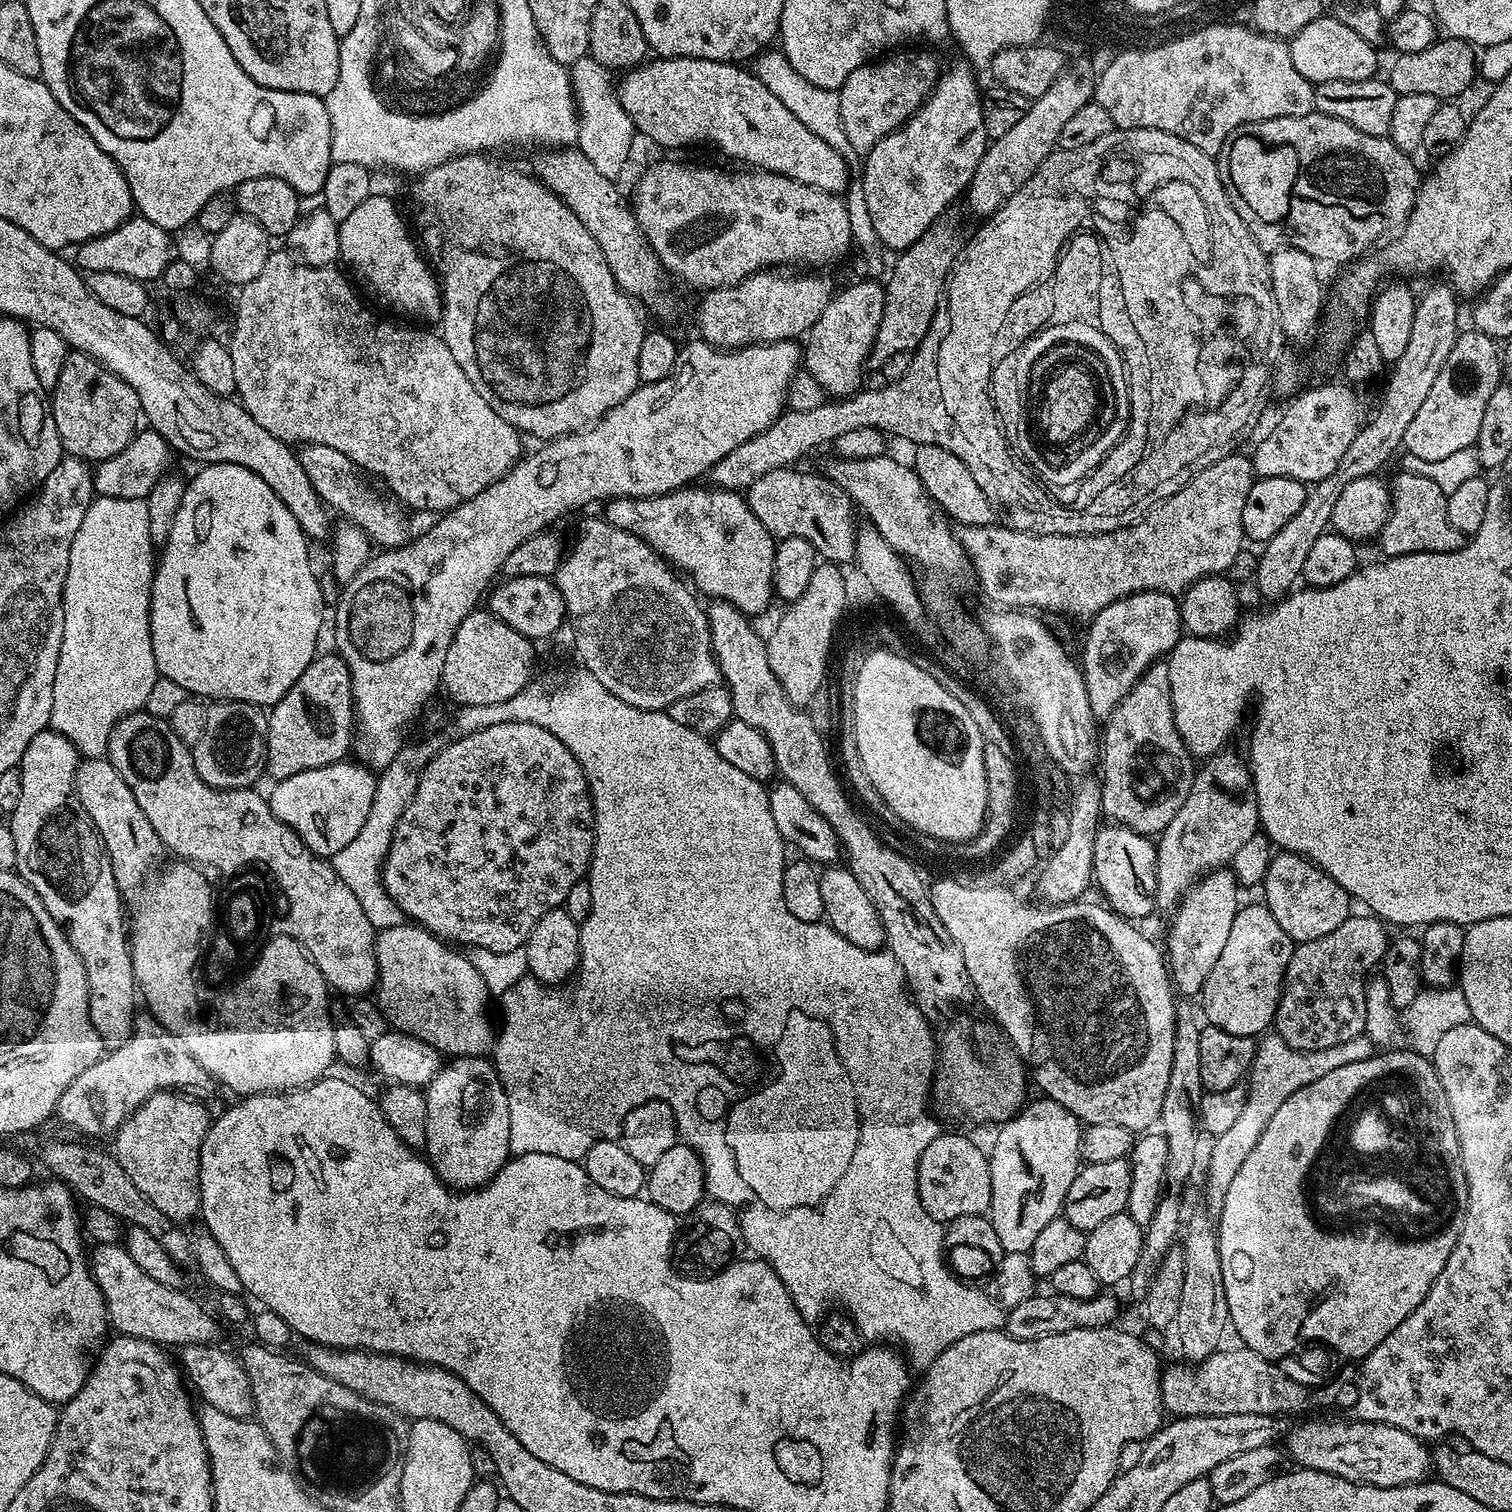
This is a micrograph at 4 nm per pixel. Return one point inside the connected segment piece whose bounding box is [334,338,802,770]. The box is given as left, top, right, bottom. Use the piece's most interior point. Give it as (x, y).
(395, 620)

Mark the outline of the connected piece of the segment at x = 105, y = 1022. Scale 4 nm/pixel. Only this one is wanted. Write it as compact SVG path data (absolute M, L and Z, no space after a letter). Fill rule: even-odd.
M51 730L39 732L30 738L26 754L19 762L22 774L22 798L10 813L16 851L15 871L42 898L42 906L63 928L72 948L82 958L82 966L88 979L90 1018L97 1034L105 1045L115 1046L131 1036L134 1031L132 1015L138 1004L136 975L132 969L130 936L126 931L124 904L118 886L114 882L114 870L104 849L102 838L76 793L76 768L82 757L75 746L62 734Z

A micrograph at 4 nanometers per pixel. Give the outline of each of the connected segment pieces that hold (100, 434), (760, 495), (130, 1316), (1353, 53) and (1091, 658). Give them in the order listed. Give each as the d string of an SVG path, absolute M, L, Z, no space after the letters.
M69 351L66 366L62 366L56 387L51 389L50 403L54 426L58 426L60 447L78 460L99 462L118 454L142 424L135 390L85 352Z
M796 466L778 468L758 477L746 489L748 508L773 538L806 538L825 561L844 566L856 554L858 520L852 517L852 500L833 480L798 469Z
M123 1243L96 1244L90 1252L90 1267L92 1277L104 1295L104 1305L108 1311L109 1325L121 1336L137 1336L143 1340L153 1340L155 1344L169 1346L183 1346L186 1344L212 1344L215 1336L219 1334L221 1325L211 1311L208 1312L192 1296L187 1296L180 1288L162 1286L162 1282L154 1282L130 1258L124 1249Z
M1325 14L1314 18L1314 22L1306 22L1306 26L1287 41L1287 46L1294 70L1298 70L1298 74L1302 74L1302 78L1309 80L1313 86L1335 80L1362 82L1377 75L1377 49L1355 30L1350 30L1350 26L1343 24L1335 14Z
M1135 592L1126 598L1118 598L1114 602L1110 602L1110 606L1103 608L1101 612L1097 612L1091 617L1088 633L1084 636L1084 653L1078 656L1078 663L1084 674L1084 685L1086 686L1086 698L1090 700L1090 710L1096 718L1107 718L1109 714L1118 706L1118 702L1122 702L1122 698L1126 698L1126 694L1130 694L1130 690L1138 682L1138 678L1144 673L1150 665L1157 663L1161 658L1167 657L1175 644L1181 643L1182 625L1180 623L1180 605L1177 597L1170 592Z

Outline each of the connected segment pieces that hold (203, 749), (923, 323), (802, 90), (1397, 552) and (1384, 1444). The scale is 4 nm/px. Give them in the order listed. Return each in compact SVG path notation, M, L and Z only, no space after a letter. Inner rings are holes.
M218 700L207 705L206 730L202 730L202 738L198 738L196 744L191 745L194 766L198 770L198 776L202 778L204 784L209 784L211 788L250 788L257 782L256 779L266 772L266 761L268 758L268 712L261 705L242 702L241 700Z
M941 218L931 224L918 242L914 242L897 255L900 257L893 268L891 265L884 290L882 322L878 326L876 341L867 362L869 369L883 369L886 358L891 358L894 354L913 353L930 329L948 277L966 243L965 237L960 237L959 226L948 219Z
M761 51L755 57L756 77L764 83L766 90L770 90L770 94L774 94L774 98L778 98L778 102L782 102L782 106L786 106L786 110L790 110L790 114L794 114L794 118L798 118L798 122L802 122L802 126L807 126L811 132L818 134L822 142L830 142L830 146L834 146L834 150L838 150L838 154L842 154L844 160L855 161L858 153L854 150L854 146L850 146L850 138L846 138L846 130L842 130L839 91L814 86L814 82L806 82L806 78L802 78L802 74L798 74L794 66L790 66L783 51L772 51Z
M1400 472L1390 480L1390 507L1388 517L1378 537L1378 545L1385 557L1409 556L1419 552L1453 552L1464 547L1466 538L1454 526L1446 514L1446 488L1428 476L1419 476L1416 472Z
M1308 1418L1305 1424L1289 1427L1286 1433L1286 1441L1288 1440L1288 1448L1286 1447L1286 1456L1289 1461L1293 1460L1293 1465L1301 1468L1309 1468L1310 1470L1318 1470L1326 1474L1334 1474L1338 1478L1346 1478L1355 1484L1365 1484L1366 1486L1378 1486L1379 1488L1393 1488L1394 1486L1406 1486L1407 1484L1419 1484L1429 1475L1430 1472L1430 1448L1423 1440L1419 1440L1414 1434L1410 1434L1406 1430L1398 1430L1398 1426L1390 1426L1389 1424L1379 1424L1378 1422L1366 1422L1365 1420L1357 1420L1349 1418L1349 1420L1312 1420L1316 1418Z

